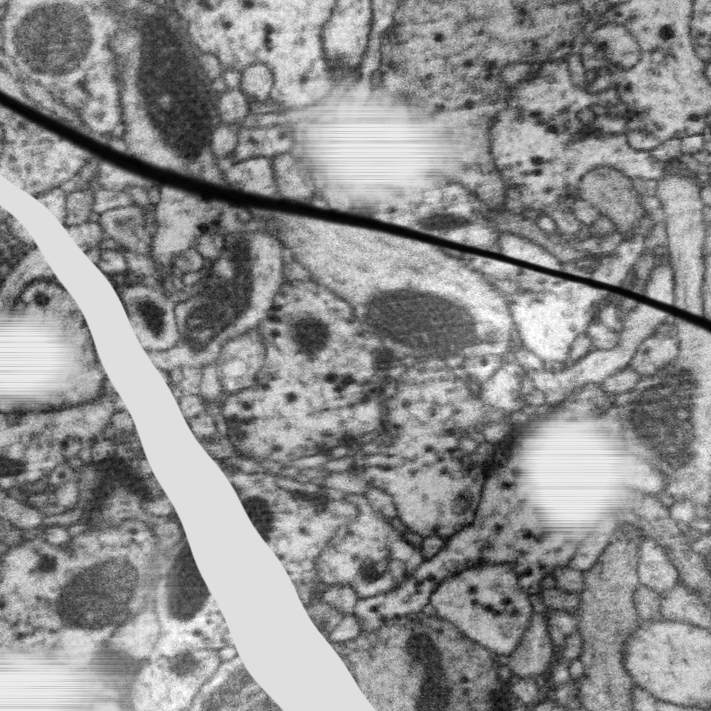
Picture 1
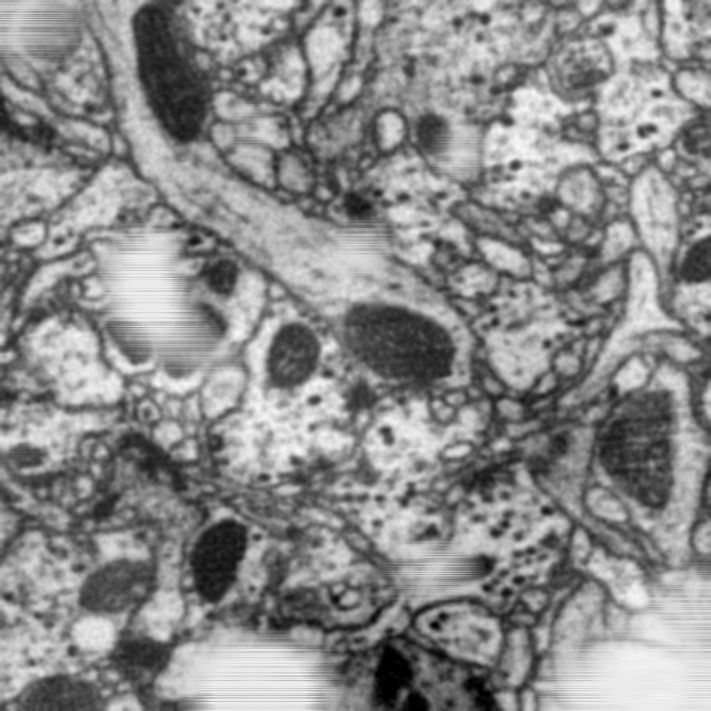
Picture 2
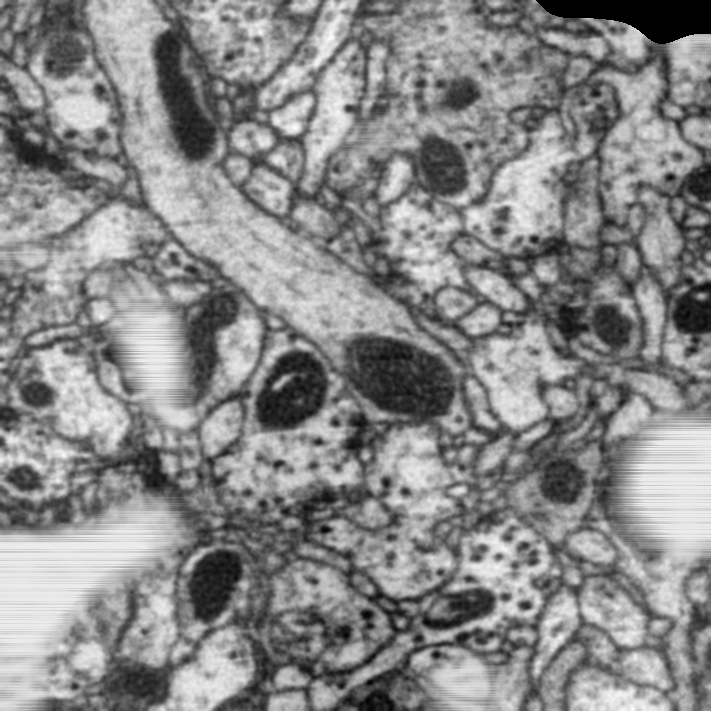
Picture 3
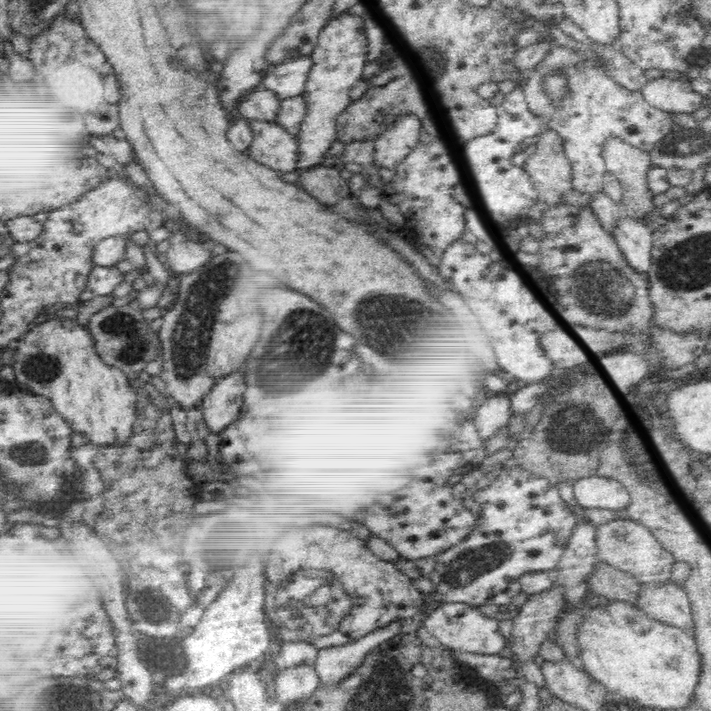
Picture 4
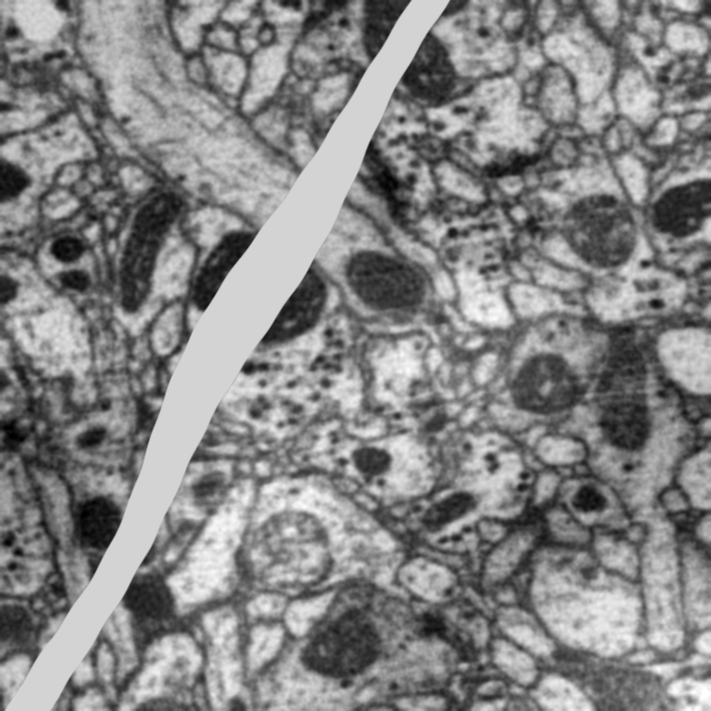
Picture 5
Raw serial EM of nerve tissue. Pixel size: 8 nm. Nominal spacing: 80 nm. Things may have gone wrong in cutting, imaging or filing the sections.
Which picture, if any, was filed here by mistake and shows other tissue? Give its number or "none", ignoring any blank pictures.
none

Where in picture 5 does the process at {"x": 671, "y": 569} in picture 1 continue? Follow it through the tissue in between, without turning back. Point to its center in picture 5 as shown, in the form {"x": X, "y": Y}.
{"x": 593, "y": 504}

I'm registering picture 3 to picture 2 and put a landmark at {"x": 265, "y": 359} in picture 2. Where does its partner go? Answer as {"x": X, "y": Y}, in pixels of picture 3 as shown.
{"x": 268, "y": 390}

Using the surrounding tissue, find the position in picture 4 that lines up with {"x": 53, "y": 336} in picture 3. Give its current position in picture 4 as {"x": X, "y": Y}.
{"x": 55, "y": 309}

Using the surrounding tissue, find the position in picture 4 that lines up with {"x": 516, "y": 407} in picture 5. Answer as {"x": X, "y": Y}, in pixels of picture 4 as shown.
{"x": 546, "y": 453}

